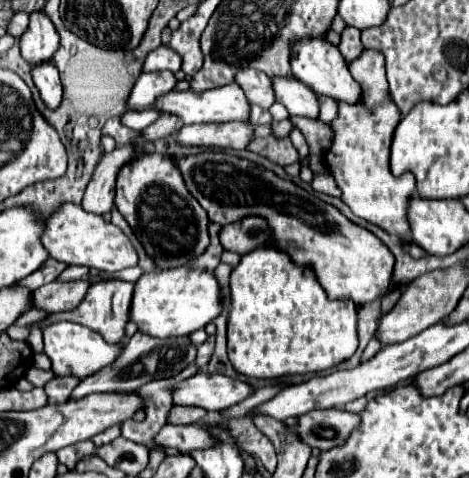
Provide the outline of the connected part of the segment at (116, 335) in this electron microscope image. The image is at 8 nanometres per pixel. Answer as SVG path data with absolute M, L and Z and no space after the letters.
M121 279L97 281L97 283L91 283L91 287L89 287L85 299L79 303L79 307L75 307L73 311L51 313L47 319L37 321L35 325L39 329L45 329L47 325L57 323L57 321L77 321L77 323L101 333L107 343L119 343L125 337L125 325L127 325L127 313L129 313L129 305L131 305L131 295L133 295L133 283L129 283L129 281L121 281Z

